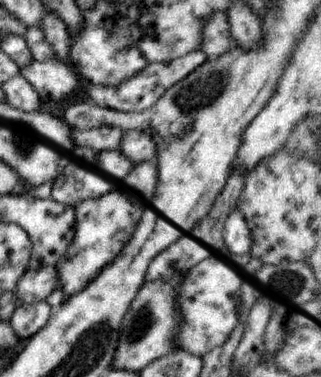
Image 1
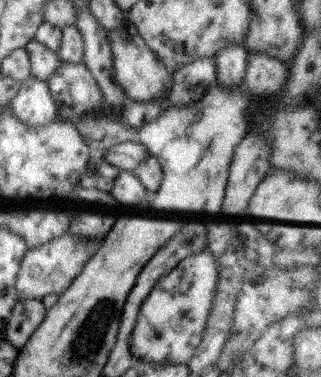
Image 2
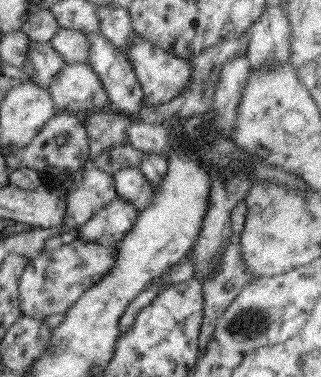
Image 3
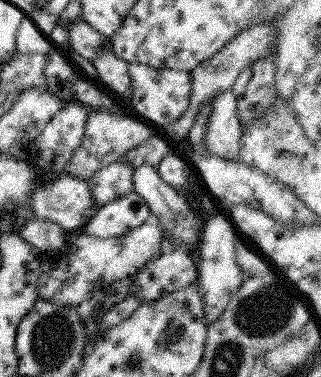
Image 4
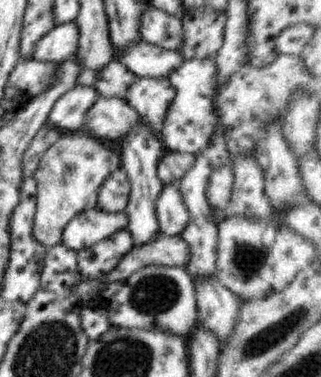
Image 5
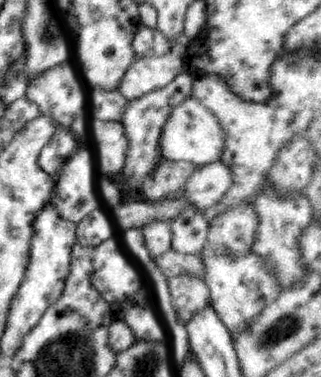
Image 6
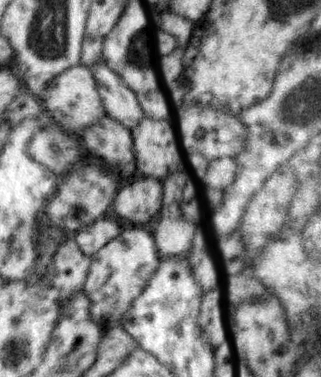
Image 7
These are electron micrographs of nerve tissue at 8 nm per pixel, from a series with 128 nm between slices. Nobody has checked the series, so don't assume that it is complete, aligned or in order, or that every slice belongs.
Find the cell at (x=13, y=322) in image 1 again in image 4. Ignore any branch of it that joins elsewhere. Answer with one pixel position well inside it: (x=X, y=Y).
(x=51, y=343)

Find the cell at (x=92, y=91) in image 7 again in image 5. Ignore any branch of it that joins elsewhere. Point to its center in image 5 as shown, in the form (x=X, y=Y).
(x=29, y=78)

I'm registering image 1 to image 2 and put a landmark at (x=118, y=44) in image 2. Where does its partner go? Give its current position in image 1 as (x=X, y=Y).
(x=109, y=49)

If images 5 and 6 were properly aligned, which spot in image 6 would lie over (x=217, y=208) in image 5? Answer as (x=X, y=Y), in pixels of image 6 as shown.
(x=195, y=217)

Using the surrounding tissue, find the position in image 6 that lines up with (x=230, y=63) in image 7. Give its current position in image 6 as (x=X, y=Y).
(x=230, y=68)

